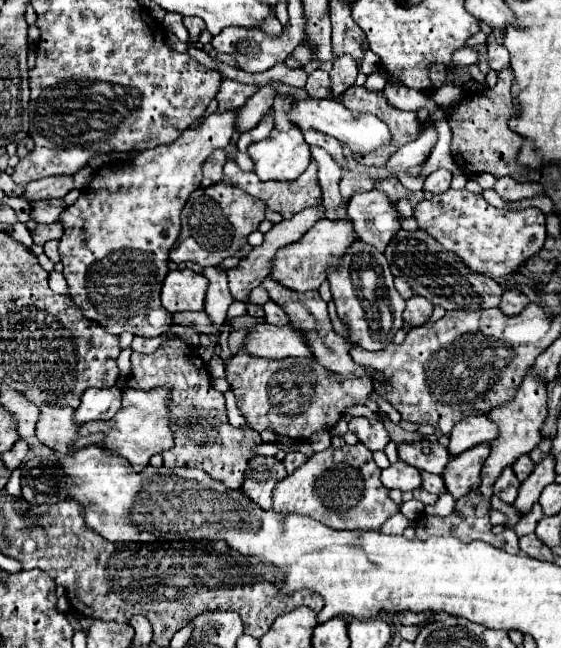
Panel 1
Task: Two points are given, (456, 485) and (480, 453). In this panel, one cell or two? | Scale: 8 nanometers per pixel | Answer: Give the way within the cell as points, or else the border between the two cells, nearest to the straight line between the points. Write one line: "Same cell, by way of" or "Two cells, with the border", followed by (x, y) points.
Same cell, by way of (449, 477)

